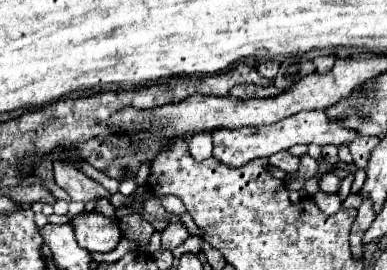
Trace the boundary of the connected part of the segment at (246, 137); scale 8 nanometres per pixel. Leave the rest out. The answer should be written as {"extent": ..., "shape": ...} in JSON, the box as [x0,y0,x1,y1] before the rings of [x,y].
{"extent":[212,110,358,166],"shape":[[[304,110],[298,112],[294,116],[288,116],[272,126],[262,126],[262,128],[250,128],[244,126],[240,130],[214,130],[212,138],[214,138],[214,158],[220,160],[226,166],[244,166],[250,160],[256,158],[268,158],[276,152],[288,150],[296,144],[318,144],[318,146],[326,146],[326,144],[334,144],[334,146],[342,146],[342,144],[350,144],[358,134],[354,130],[346,130],[340,122],[330,122],[324,114],[324,110]]]}

